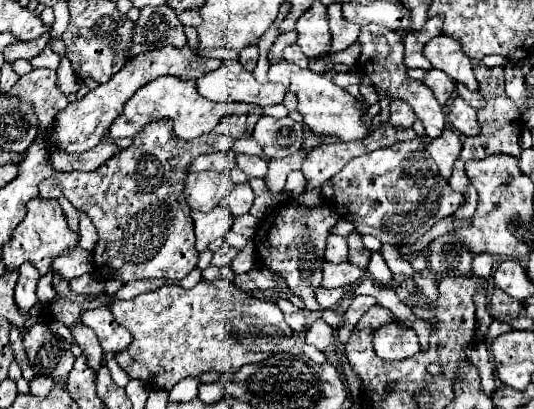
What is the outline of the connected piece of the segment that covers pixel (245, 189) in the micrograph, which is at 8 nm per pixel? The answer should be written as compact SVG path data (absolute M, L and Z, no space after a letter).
M245 182L245 184L235 184L231 188L231 194L223 200L223 204L231 210L231 216L241 216L249 212L253 200L255 200L255 194L251 186Z

